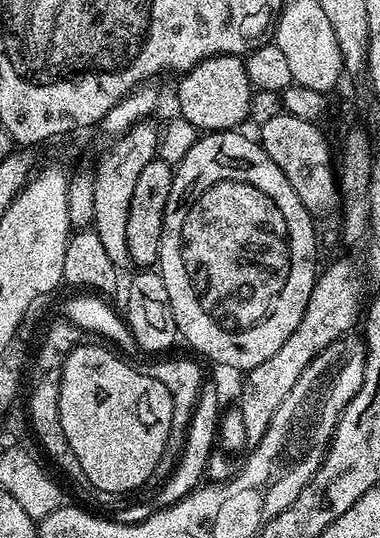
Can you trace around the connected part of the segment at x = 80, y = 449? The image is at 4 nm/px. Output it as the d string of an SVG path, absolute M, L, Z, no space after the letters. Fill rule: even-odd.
M81 342L65 358L58 402L62 434L66 434L66 442L70 442L70 450L74 450L74 458L78 458L78 466L82 466L82 474L86 474L91 487L100 492L132 492L161 467L162 450L166 450L172 425L170 390L147 371L140 369L139 372L132 362L111 347L104 347Z

